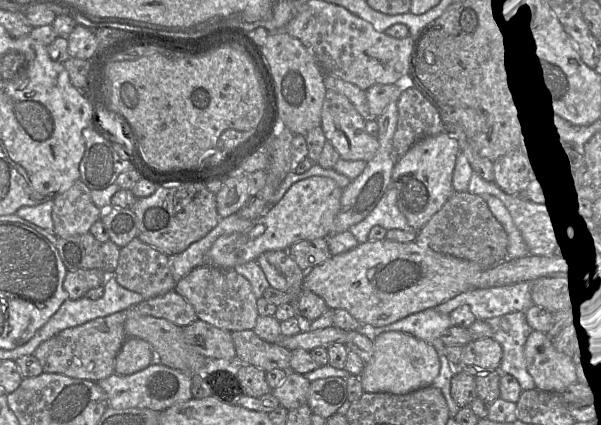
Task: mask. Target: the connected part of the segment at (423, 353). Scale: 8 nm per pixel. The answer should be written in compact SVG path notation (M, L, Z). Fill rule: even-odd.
M401 331L383 332L372 338L373 355L359 375L364 392L407 394L432 385L440 370L440 360L429 343Z

